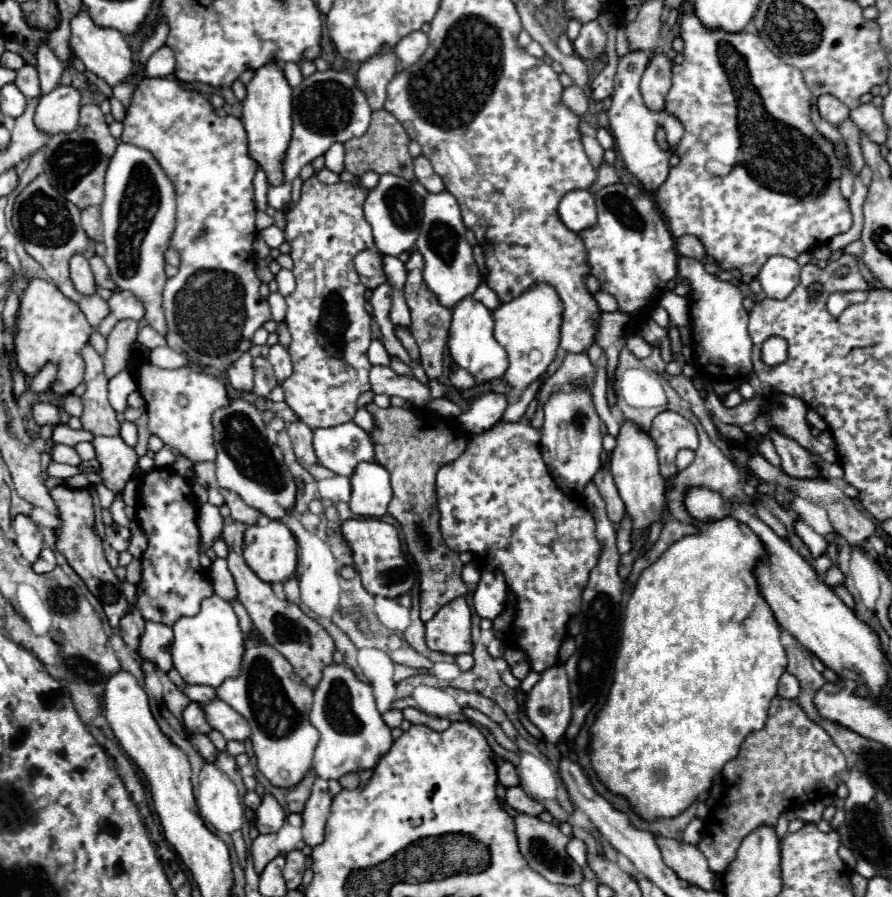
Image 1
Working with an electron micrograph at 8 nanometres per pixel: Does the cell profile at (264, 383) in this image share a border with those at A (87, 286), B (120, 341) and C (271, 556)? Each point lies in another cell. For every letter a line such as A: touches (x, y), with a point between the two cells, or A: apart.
A: apart
B: apart
C: apart

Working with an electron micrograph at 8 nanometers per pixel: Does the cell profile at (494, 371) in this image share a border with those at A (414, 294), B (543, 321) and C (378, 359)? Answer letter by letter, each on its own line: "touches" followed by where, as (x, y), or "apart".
A: touches (448, 333)
B: touches (500, 345)
C: apart

